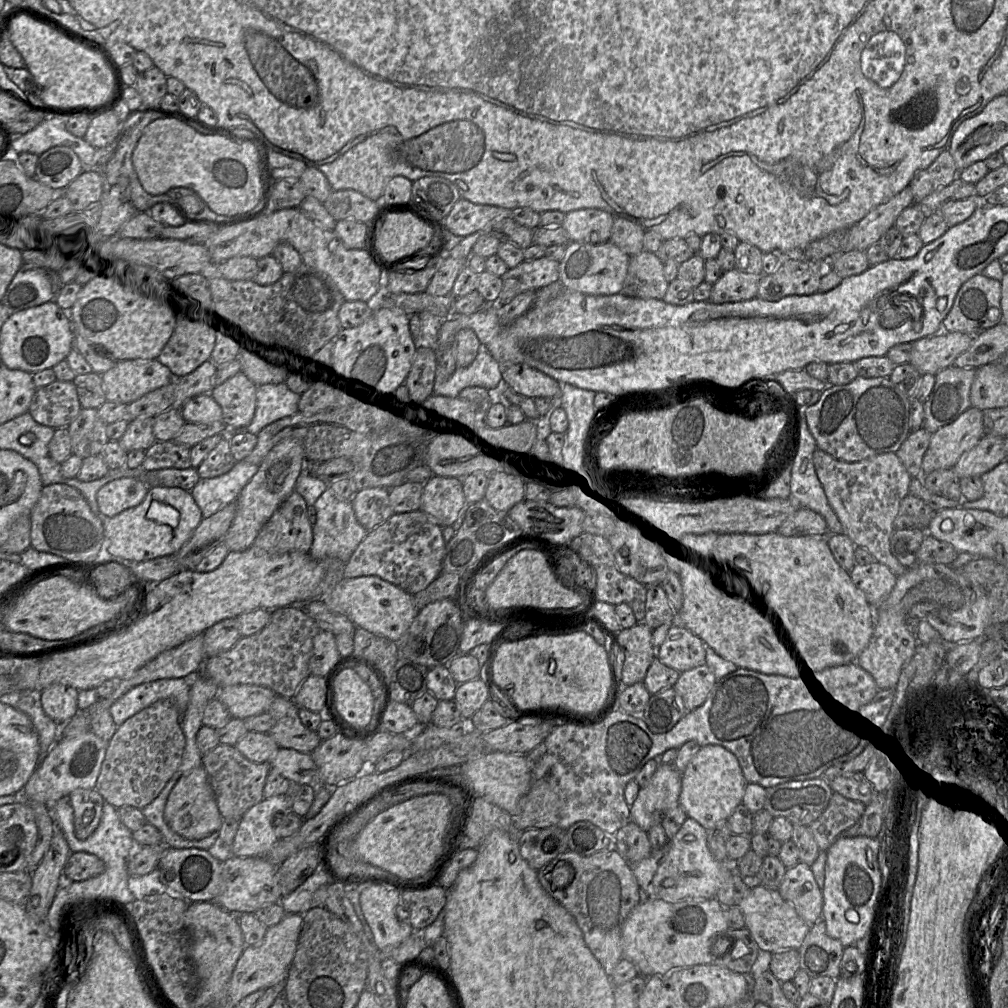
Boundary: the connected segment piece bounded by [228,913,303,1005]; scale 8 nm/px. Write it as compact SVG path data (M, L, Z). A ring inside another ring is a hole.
M286 914L281 922L267 928L266 934L259 944L245 946L228 984L228 1001L232 1005L236 1005L241 999L257 990L265 990L279 982L286 981L296 952L302 924L302 914Z

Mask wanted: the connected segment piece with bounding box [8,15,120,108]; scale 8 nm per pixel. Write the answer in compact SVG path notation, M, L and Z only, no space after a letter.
M25 15L16 17L9 38L32 74L41 100L62 107L96 107L116 101L120 96L117 79L99 55L73 42L56 28Z

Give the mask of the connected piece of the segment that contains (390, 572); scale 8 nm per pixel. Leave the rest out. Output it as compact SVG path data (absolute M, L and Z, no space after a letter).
M420 509L393 514L387 521L368 532L343 566L343 578L377 576L411 595L416 595L440 575L445 546L442 527Z

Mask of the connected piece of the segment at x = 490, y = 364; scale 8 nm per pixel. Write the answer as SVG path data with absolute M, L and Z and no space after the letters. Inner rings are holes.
M481 346L475 360L467 367L458 368L443 382L435 382L434 394L460 396L463 389L468 387L483 387L496 394L499 393L503 386L503 369L486 348Z

